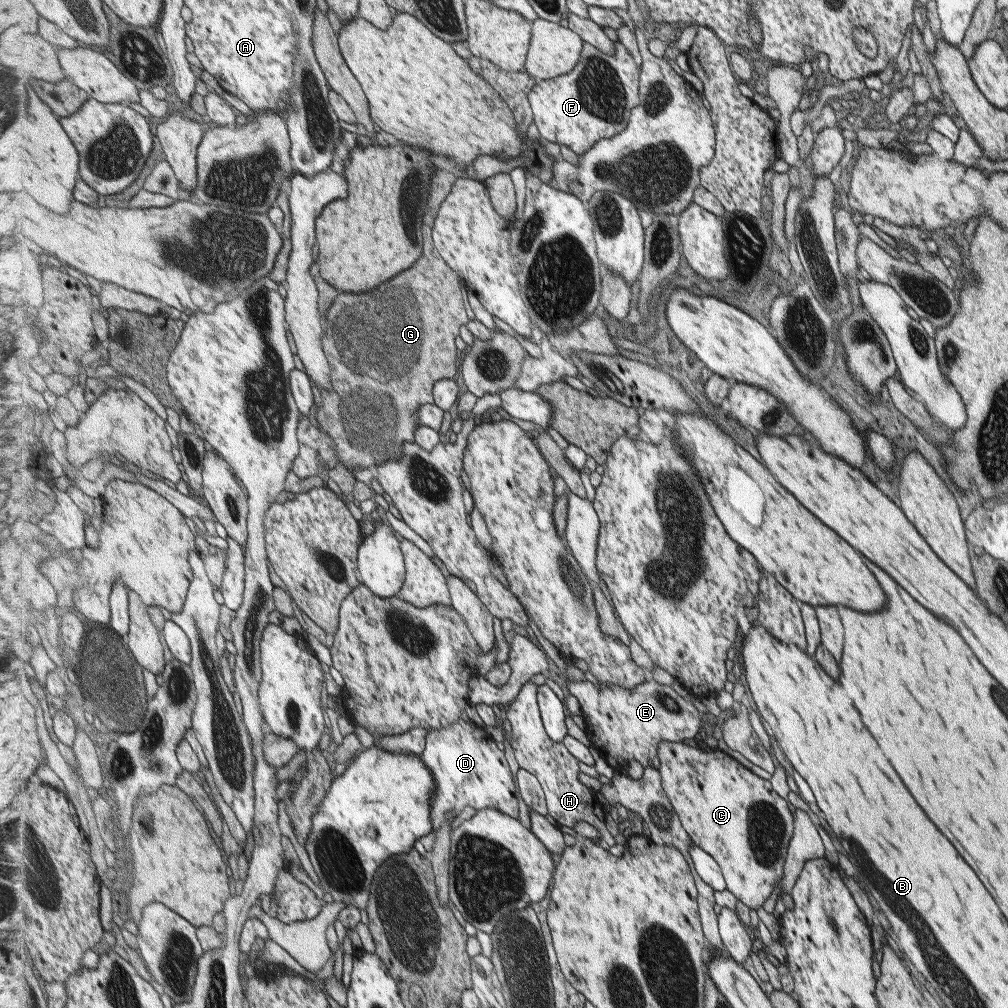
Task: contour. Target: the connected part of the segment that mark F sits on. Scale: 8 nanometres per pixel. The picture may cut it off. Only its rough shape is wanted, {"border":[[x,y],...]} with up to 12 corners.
{"border":[[584,43],[529,93],[541,136],[580,155],[627,128],[641,66]]}

